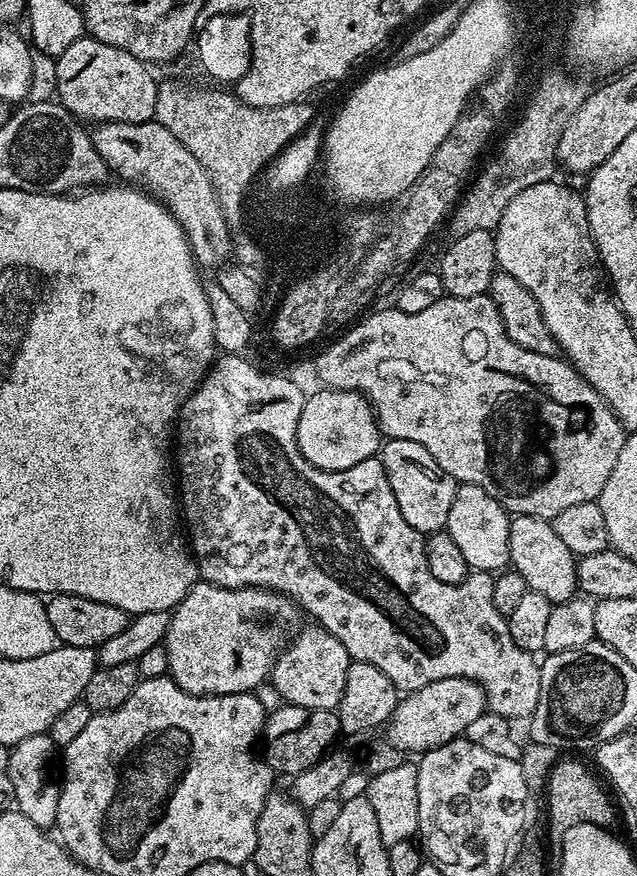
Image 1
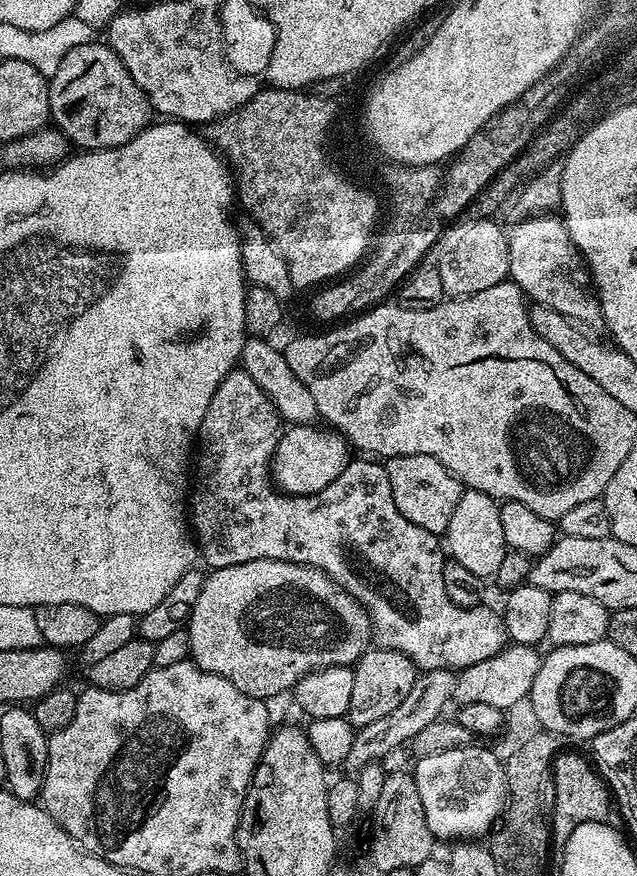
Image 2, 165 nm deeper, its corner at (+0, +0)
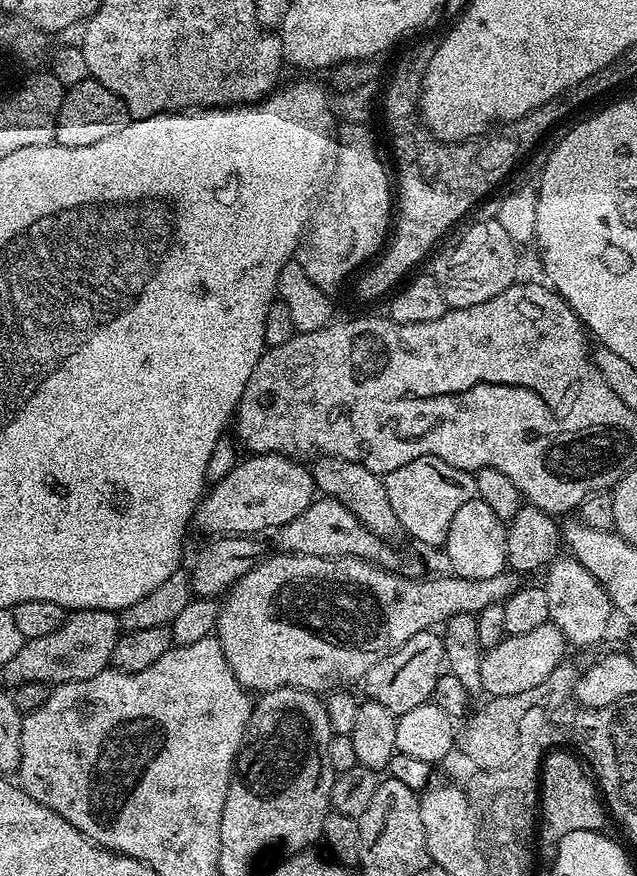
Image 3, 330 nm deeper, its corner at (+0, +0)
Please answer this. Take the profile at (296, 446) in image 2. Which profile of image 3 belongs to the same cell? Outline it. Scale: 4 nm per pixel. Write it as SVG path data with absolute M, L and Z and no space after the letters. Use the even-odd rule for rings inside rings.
M261 452L244 459L237 462L221 480L215 481L205 491L199 506L196 507L195 531L197 528L200 532L212 532L208 534L216 538L233 534L271 533L286 522L294 522L294 518L301 516L312 505L313 500L317 499L318 489L312 473L299 464L299 459L286 456L282 452Z

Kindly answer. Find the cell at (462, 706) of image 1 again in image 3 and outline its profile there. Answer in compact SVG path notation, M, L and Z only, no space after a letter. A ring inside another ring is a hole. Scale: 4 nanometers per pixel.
M550 622L529 630L527 634L505 635L498 646L487 649L481 655L484 692L489 697L522 694L522 690L530 690L546 682L546 678L550 678L550 674L554 674L556 667L565 659L564 648L566 641L562 630Z

